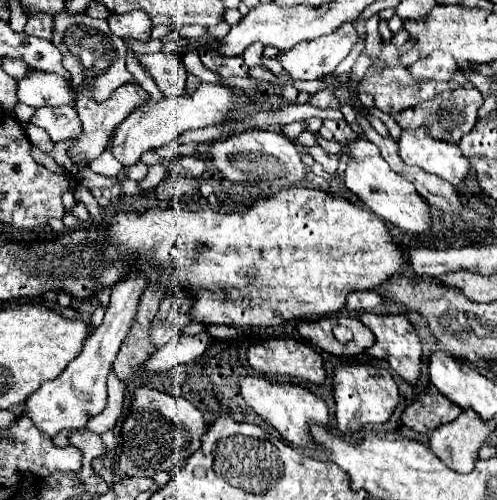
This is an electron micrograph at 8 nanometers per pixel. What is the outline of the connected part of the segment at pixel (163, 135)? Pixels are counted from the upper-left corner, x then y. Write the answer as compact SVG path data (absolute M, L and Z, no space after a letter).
M198 83L194 93L182 93L178 97L164 97L160 103L148 101L142 107L138 107L136 111L132 111L128 115L128 119L124 119L116 127L114 137L110 139L110 151L122 165L134 165L134 163L138 163L138 159L144 151L164 147L184 131L228 121L230 113L236 111L232 107L236 99L238 97L230 89L226 89L218 83Z

